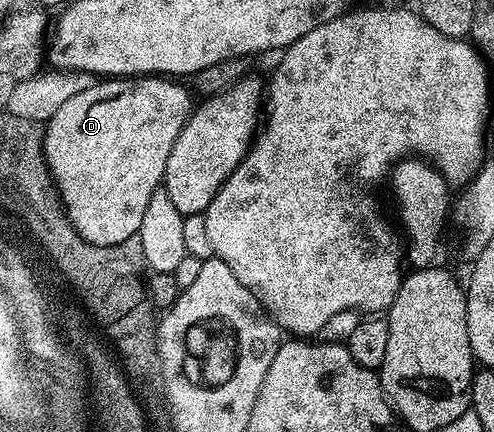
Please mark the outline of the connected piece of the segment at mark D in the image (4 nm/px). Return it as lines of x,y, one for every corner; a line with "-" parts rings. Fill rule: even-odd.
107,77
102,81
97,81
91,89
86,89
83,93
74,94
73,97
69,97
69,101
65,101
65,105
61,105
61,109
57,109
57,113
53,113
53,117
48,119
45,124
44,132
44,143
43,152
47,158
47,168
51,170
51,178
55,182
55,189
59,192
59,199
63,203
63,209
67,213
67,220
71,222
71,227
85,240
85,242
92,243
95,246
117,246
119,244
125,243
130,239
136,238
138,236
139,230
141,229
141,217
145,217
145,209
149,206
149,197
153,197
155,191
160,190
161,184
163,182
163,174
165,173
165,165
169,161
169,153
173,153
173,145
177,141
177,137
181,133
181,129
185,129
185,125
189,121
193,110
193,102
191,103
192,92
182,87
182,82
176,81
171,77

